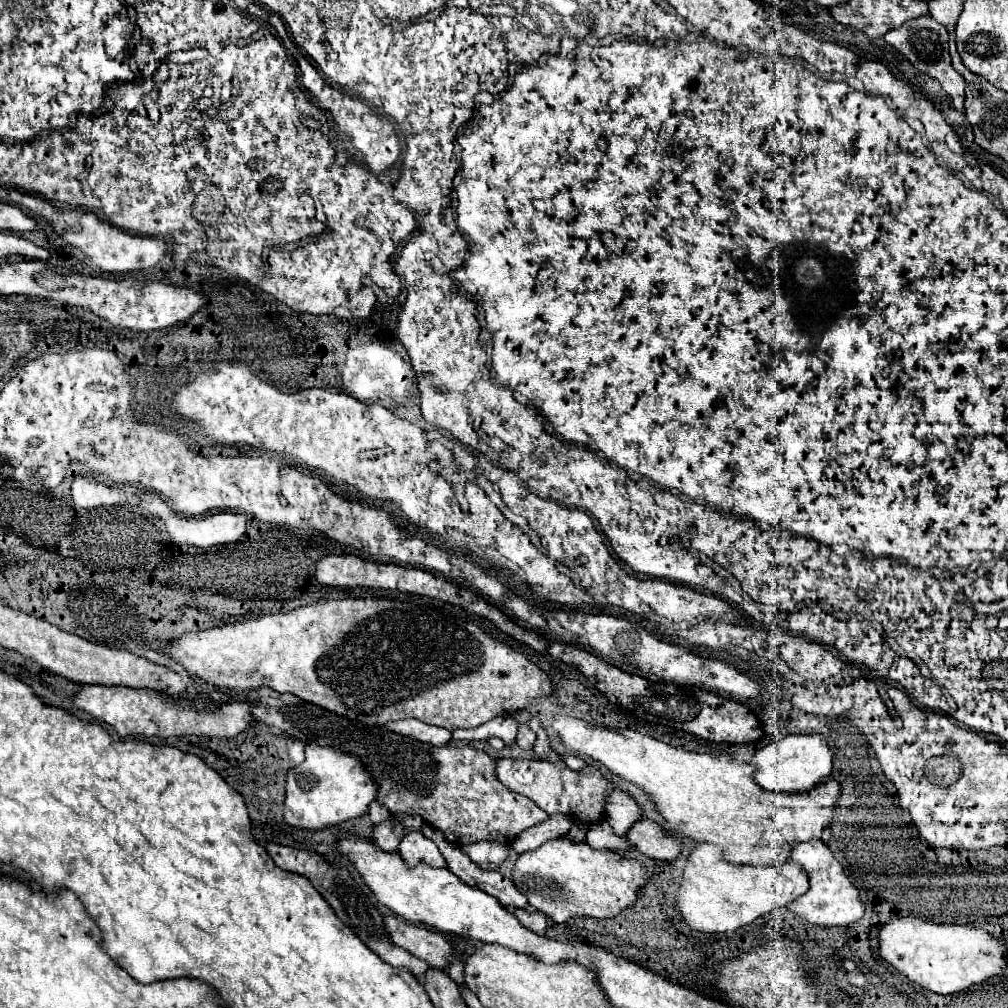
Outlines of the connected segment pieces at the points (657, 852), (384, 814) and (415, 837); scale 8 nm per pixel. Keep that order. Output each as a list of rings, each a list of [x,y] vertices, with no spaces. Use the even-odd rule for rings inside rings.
[[[639,819],[629,831],[627,839],[633,847],[637,847],[643,855],[651,859],[675,859],[681,851],[681,845],[675,837],[669,837],[657,823]]]
[[[376,800],[369,805],[368,815],[374,825],[378,825],[390,817],[387,808],[379,805]]]
[[[417,831],[407,833],[397,851],[409,867],[415,867],[419,863],[427,863],[433,867],[445,867],[445,859],[439,853],[437,845],[429,841],[423,833],[417,833]]]

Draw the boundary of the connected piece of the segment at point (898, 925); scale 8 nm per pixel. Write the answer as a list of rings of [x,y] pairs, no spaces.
[[[899,917],[885,923],[879,931],[879,961],[889,963],[921,989],[949,995],[1001,975],[1005,967],[1005,949],[999,939],[983,929],[965,925],[933,923],[919,917]]]

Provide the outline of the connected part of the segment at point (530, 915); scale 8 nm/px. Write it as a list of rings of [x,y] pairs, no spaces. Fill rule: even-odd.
[[[517,909],[515,911],[515,917],[519,919],[520,923],[523,923],[523,927],[531,929],[533,933],[537,935],[545,935],[545,927],[547,927],[547,917],[539,911],[523,911],[523,909]]]

